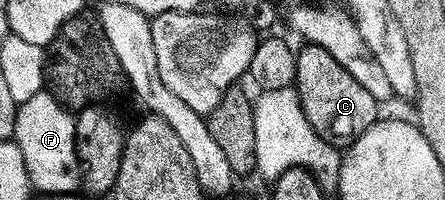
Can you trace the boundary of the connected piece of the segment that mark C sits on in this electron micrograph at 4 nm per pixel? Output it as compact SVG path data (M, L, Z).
M305 44L296 54L296 79L294 88L300 106L314 131L337 147L353 145L365 131L378 120L378 103L326 47Z

